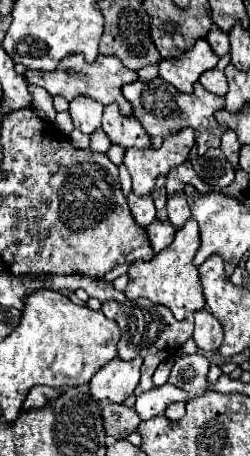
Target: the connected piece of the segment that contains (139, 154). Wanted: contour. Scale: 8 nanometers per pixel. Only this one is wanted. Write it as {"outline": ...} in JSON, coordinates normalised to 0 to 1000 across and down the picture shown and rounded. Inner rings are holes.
{"outline":[[[728,283],[728,292],[688,292],[664,300],[640,327],[512,327],[496,340],[496,362],[528,384],[528,419],[544,428],[600,423],[616,414],[624,388],[664,384],[680,366],[736,357],[776,314],[776,287]]]}

